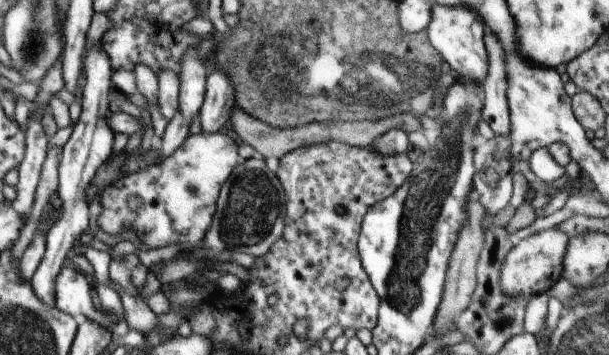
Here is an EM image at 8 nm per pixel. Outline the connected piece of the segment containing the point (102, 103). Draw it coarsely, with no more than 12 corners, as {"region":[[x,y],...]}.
{"region":[[85,59],[82,111],[61,155],[62,213],[32,287],[57,307],[57,277],[90,227],[87,187],[114,151],[113,67]]}

